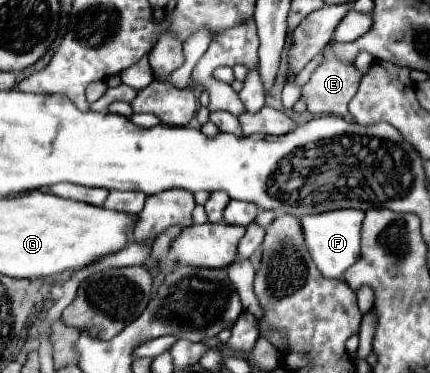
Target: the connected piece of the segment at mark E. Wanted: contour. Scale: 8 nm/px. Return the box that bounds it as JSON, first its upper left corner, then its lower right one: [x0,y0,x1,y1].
[302,47,362,121]

